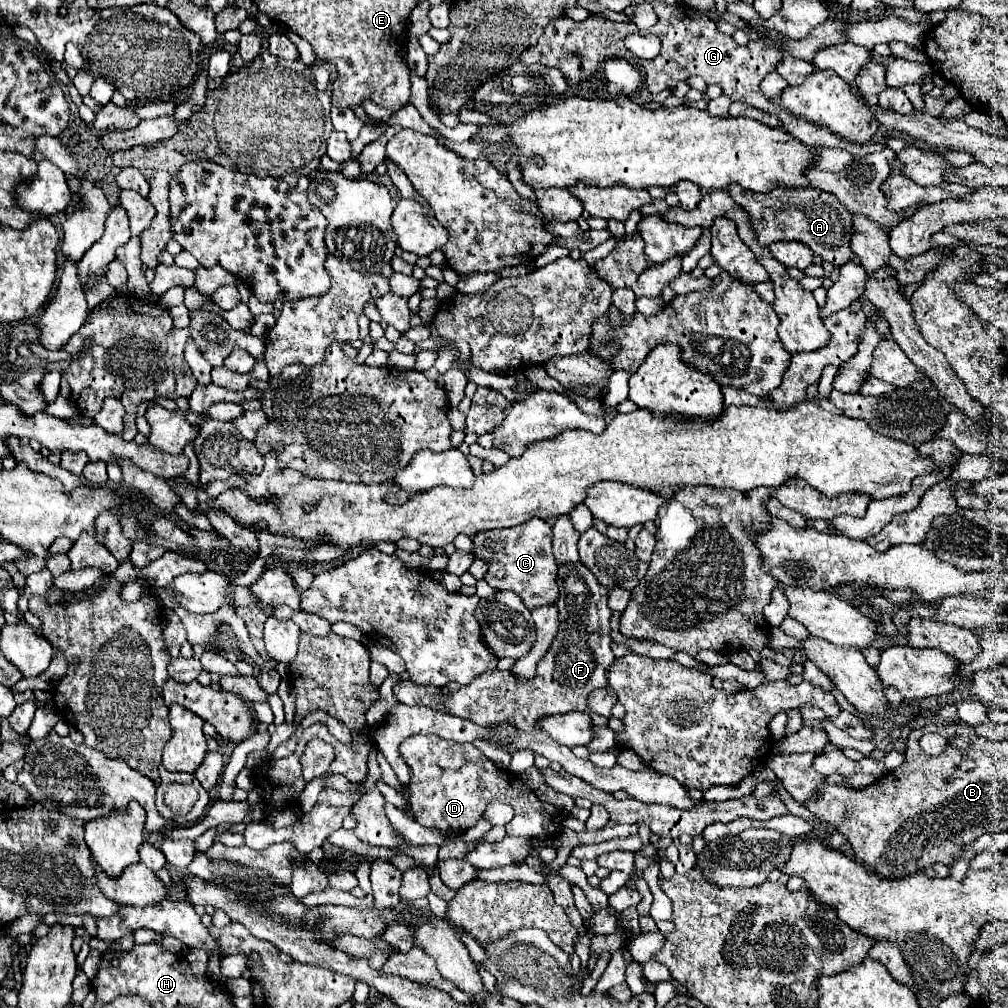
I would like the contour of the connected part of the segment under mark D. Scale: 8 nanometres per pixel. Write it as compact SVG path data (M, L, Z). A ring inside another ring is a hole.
M418 734L406 738L400 744L400 754L412 768L412 780L408 784L408 790L416 822L426 828L440 830L446 838L462 836L482 818L486 806L494 800L510 804L516 812L514 820L506 826L508 836L546 840L564 830L564 812L560 808L538 800L522 778L504 768L498 768L472 744L454 744L434 734Z

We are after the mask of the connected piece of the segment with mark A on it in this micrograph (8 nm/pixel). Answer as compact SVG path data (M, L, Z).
M730 184L728 192L750 214L750 224L760 246L782 240L802 242L816 256L822 256L824 262L830 262L836 268L852 260L852 214L840 200L836 200L836 196L830 196L830 192L822 192L820 188L774 188L768 194L756 194L738 184Z

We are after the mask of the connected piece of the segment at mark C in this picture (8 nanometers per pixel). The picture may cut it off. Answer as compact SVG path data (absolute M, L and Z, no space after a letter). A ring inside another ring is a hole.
M534 518L514 528L478 532L478 536L474 536L472 542L474 542L474 556L486 560L490 566L484 580L496 590L516 592L528 610L552 604L558 598L556 586L558 566L552 554L552 528L548 522Z

